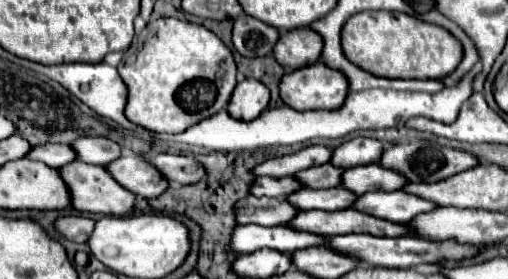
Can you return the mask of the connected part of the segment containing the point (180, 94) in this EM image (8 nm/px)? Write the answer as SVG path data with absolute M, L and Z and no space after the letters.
M179 18L151 20L147 28L133 40L131 48L123 54L119 72L123 72L121 76L129 88L125 116L149 130L187 130L187 126L193 126L195 122L225 108L237 84L237 64L233 52L211 30Z

